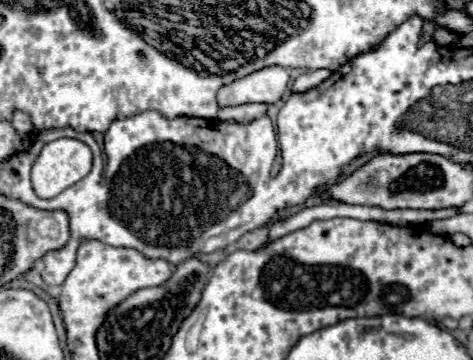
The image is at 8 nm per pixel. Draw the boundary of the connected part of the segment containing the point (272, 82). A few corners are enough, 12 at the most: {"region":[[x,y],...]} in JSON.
{"region":[[266,67],[218,91],[218,105],[282,99],[288,69]]}

